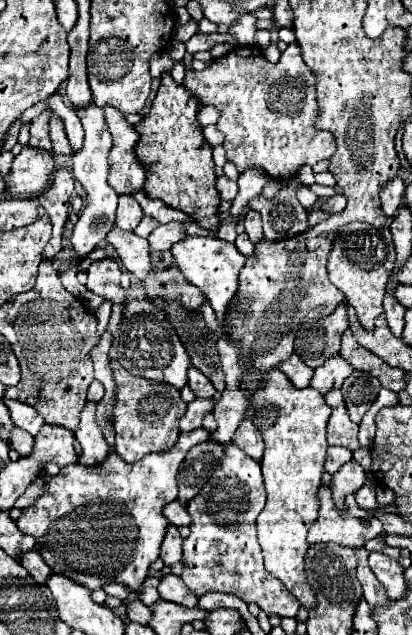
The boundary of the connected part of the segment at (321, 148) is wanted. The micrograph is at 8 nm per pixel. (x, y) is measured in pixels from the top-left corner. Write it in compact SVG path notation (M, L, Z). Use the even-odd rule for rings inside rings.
M291 43L277 65L269 63L259 47L235 47L229 55L213 59L211 65L203 71L189 69L185 73L183 85L201 101L201 105L215 105L221 109L221 119L217 129L225 135L223 147L227 161L231 161L239 175L249 167L261 167L273 179L291 179L301 165L315 165L321 159L329 159L335 153L335 139L329 131L317 131L313 119L317 115L315 99L315 75L305 65L301 49L297 43Z

